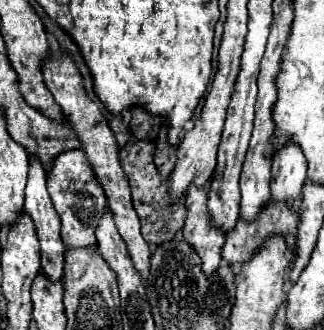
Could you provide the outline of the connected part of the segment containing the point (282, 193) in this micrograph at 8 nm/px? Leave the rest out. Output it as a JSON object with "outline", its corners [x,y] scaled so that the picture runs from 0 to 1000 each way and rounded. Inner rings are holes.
{"outline":[[[901,424],[877,436],[870,448],[852,455],[840,491],[840,600],[846,606],[877,606],[889,624],[914,630],[914,606],[932,588],[932,564],[944,545],[944,497],[951,485],[938,479],[938,461],[926,442]]]}

